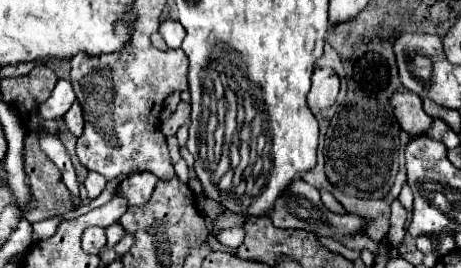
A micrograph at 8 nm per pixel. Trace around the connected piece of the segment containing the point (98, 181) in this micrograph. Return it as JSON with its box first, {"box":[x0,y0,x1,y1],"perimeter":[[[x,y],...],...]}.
{"box":[85,173,105,201],"perimeter":[[[89,173],[89,177],[85,179],[85,187],[87,187],[87,197],[89,201],[97,199],[101,195],[101,191],[105,189],[105,179],[99,173]]]}

